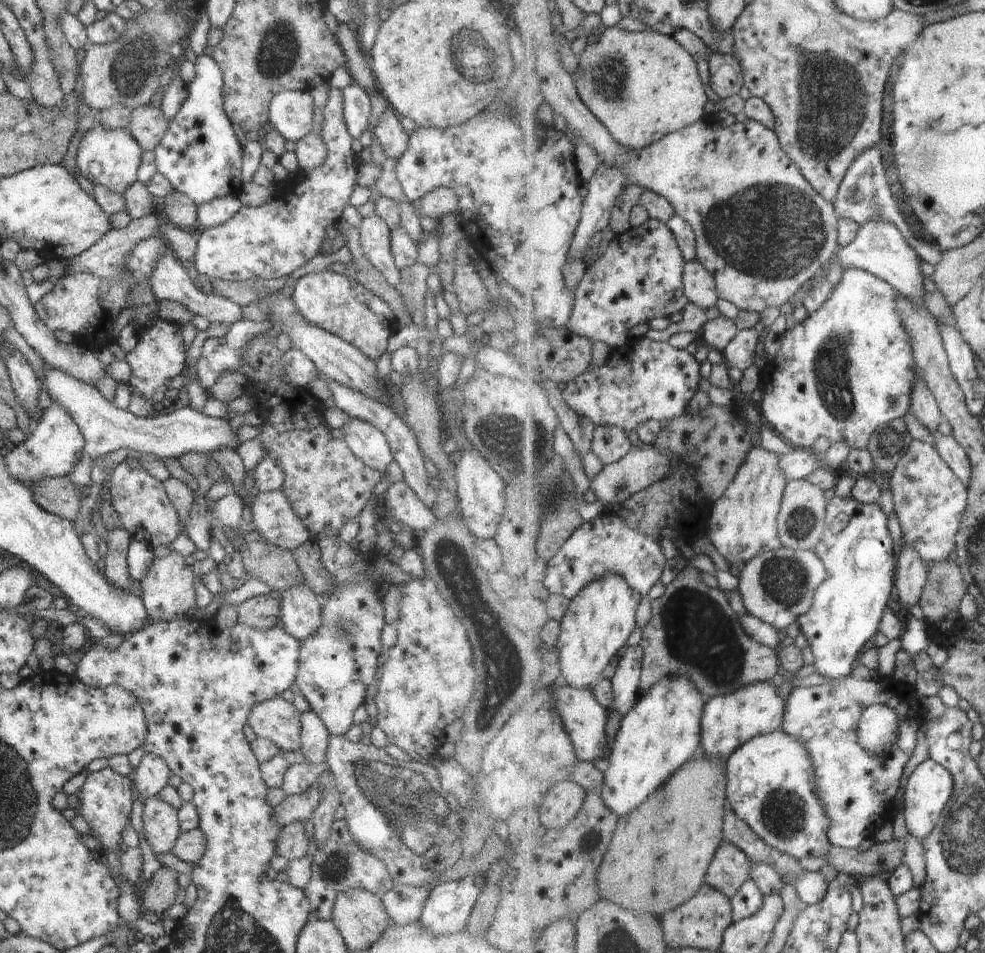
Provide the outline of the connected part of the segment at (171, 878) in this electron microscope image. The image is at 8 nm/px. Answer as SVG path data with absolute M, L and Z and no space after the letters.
M162 865L145 883L146 887L142 898L143 911L157 915L174 906L179 890L178 876L179 873L174 868Z

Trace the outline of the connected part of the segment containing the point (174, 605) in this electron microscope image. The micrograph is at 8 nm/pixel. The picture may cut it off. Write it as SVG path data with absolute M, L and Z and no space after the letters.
M177 551L170 552L168 556L156 556L150 562L150 570L146 576L140 580L142 588L142 602L146 606L147 616L154 620L164 620L164 622L174 621L174 618L186 614L188 610L196 608L196 581L198 580L192 573L190 566L184 563L184 557Z

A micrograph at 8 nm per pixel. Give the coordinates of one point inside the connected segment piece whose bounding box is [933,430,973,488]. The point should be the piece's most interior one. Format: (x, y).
(955, 454)

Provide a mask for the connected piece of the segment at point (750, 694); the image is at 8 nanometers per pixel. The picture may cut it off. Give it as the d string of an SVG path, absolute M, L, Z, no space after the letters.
M769 682L748 684L728 696L718 696L706 703L703 718L703 741L701 752L712 758L728 760L750 740L762 734L783 730L788 710L788 697L780 696L778 687Z

